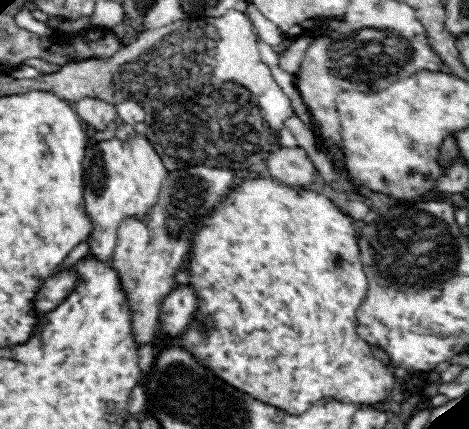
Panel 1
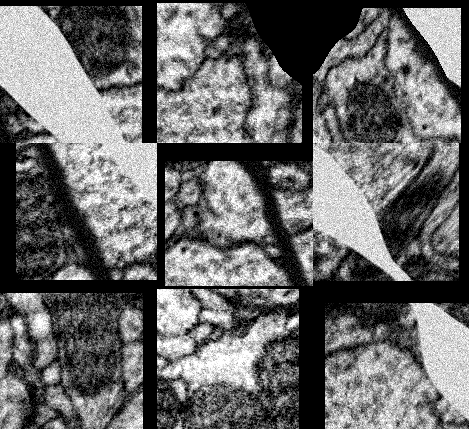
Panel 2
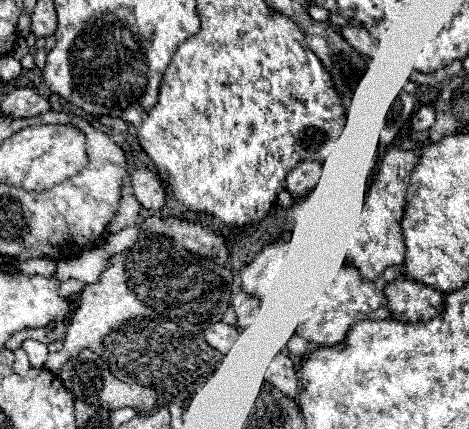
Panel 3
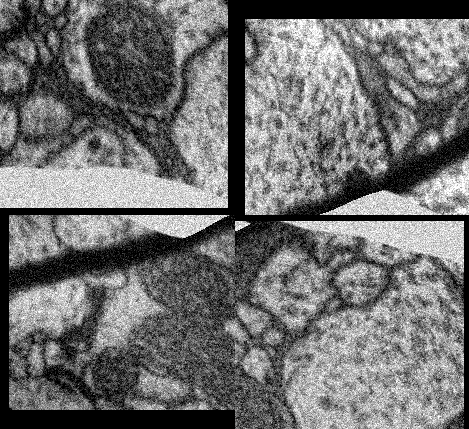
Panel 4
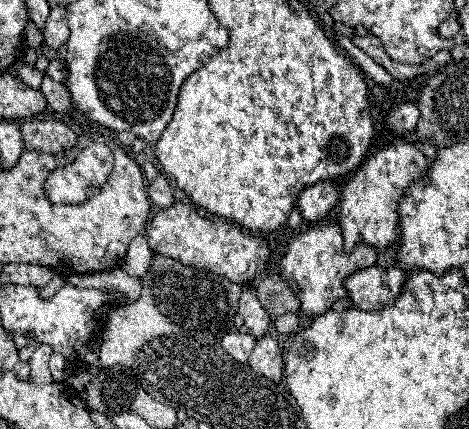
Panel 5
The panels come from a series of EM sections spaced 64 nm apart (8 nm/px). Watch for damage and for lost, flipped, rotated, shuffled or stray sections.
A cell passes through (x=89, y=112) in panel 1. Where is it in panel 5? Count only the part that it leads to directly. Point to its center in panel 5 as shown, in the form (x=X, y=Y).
(x=267, y=359)

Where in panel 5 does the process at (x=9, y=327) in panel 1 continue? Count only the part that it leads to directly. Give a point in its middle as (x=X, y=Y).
(x=411, y=390)

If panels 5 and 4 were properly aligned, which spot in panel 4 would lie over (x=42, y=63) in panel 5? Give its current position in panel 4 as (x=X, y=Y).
(x=40, y=33)

